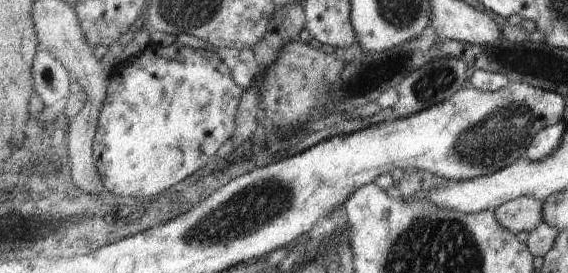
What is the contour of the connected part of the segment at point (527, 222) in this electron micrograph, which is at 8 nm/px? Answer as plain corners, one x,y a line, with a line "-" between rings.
524,196
497,209
499,222
511,232
519,234
528,230
530,233
544,221
545,201
532,196

